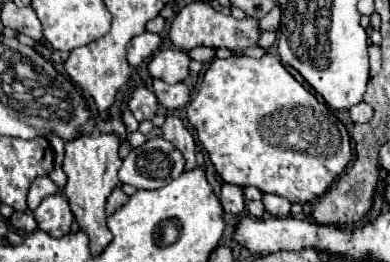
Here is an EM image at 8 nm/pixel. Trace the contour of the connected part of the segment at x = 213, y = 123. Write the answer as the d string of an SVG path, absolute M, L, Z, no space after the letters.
M276 53L262 59L254 57L228 57L212 59L204 73L196 99L188 105L186 117L196 129L200 143L208 151L210 161L226 183L238 187L258 187L262 193L286 197L290 203L310 203L322 197L330 185L344 173L352 159L352 145L346 127L318 101L302 83L298 83L282 65Z

